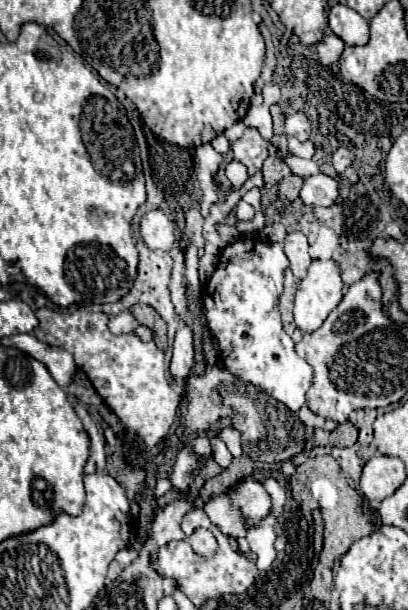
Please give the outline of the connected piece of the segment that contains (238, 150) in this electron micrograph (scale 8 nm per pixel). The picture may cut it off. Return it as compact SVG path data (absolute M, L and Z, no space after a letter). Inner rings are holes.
M245 130L243 136L233 142L231 150L233 156L247 166L249 174L261 170L261 164L267 158L267 142L259 136L257 130Z

